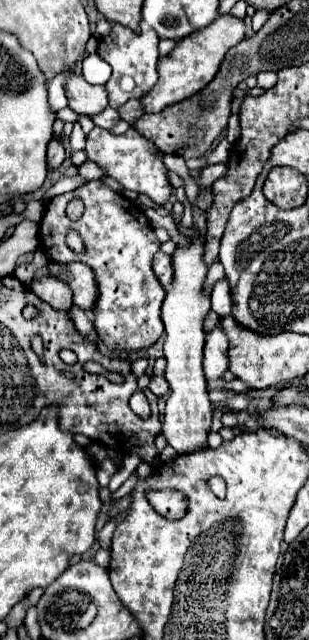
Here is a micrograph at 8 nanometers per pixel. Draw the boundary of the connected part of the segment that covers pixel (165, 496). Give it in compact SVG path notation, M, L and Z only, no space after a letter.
M158 490L148 494L150 504L154 506L156 512L160 512L166 518L180 518L186 512L186 498L184 494L176 490Z

